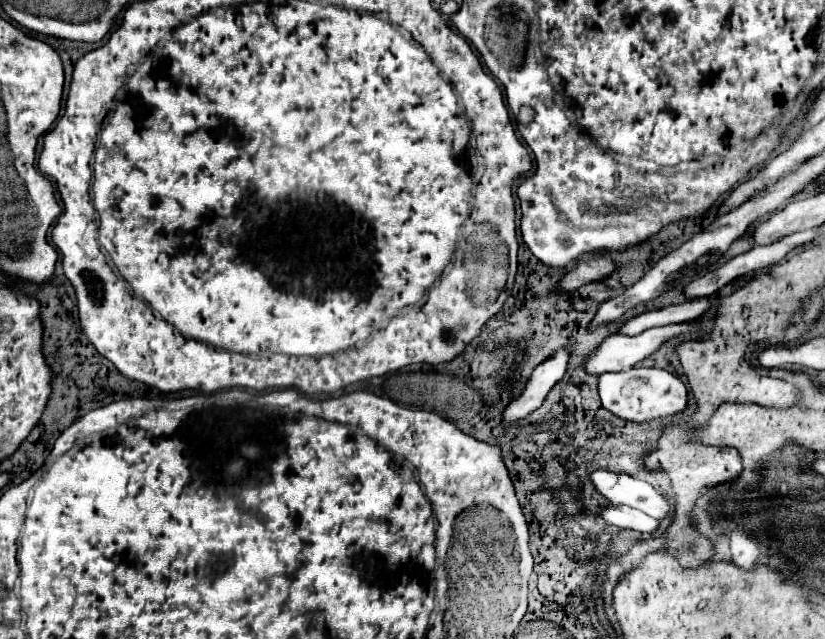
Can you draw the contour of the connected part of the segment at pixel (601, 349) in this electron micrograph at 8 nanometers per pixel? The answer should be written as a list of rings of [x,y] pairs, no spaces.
[[[683,323],[683,325],[665,325],[665,327],[653,327],[653,329],[647,329],[635,337],[627,337],[627,335],[609,335],[601,345],[597,345],[593,351],[589,351],[583,359],[583,369],[585,373],[589,375],[601,375],[601,373],[607,373],[607,371],[625,371],[625,369],[631,369],[633,365],[637,365],[639,361],[643,361],[647,355],[655,353],[665,341],[669,341],[671,337],[677,337],[677,335],[691,335],[691,337],[701,337],[703,331],[693,325],[693,323]]]

